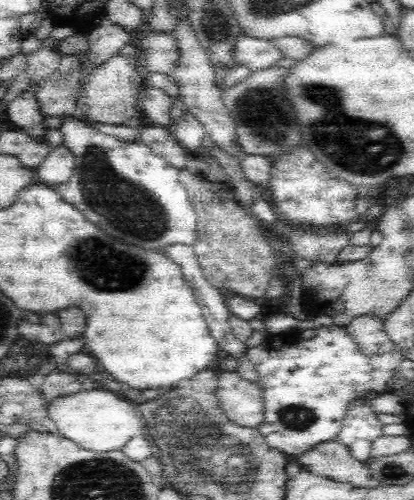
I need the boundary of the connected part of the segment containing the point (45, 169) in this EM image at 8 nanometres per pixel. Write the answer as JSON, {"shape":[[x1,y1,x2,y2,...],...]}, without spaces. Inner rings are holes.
{"shape":[[59,145,38,166,38,183,47,188,65,184,70,179,74,166,72,152,66,149,66,146]]}

